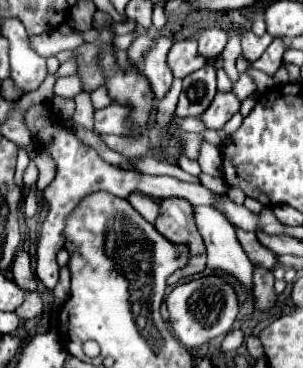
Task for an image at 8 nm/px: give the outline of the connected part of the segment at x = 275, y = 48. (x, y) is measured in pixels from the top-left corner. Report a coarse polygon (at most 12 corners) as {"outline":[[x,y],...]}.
{"outline":[[278,38],[252,64],[272,76],[280,68],[284,40]]}

